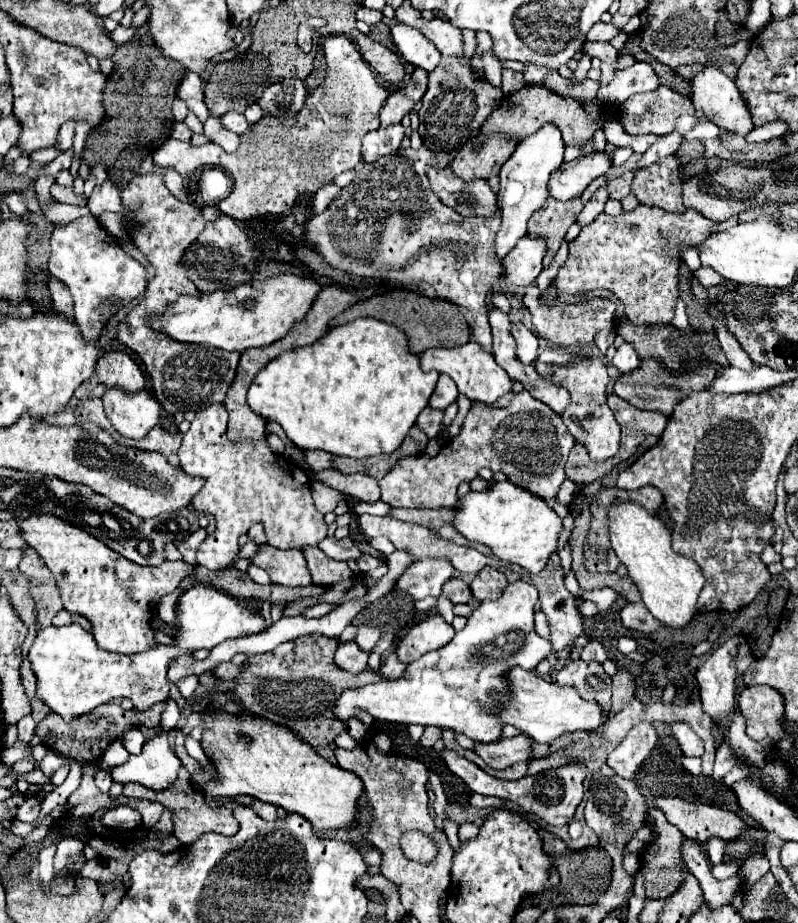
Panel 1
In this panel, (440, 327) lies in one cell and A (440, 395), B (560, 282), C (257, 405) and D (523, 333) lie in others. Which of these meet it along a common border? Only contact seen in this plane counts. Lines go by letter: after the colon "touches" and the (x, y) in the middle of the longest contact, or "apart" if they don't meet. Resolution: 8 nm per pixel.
A: apart
B: apart
C: touches (386, 323)
D: apart

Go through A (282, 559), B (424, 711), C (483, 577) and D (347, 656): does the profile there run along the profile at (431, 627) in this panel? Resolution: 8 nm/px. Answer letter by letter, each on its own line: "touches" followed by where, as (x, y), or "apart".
A: apart
B: touches (433, 650)
C: apart
D: apart

